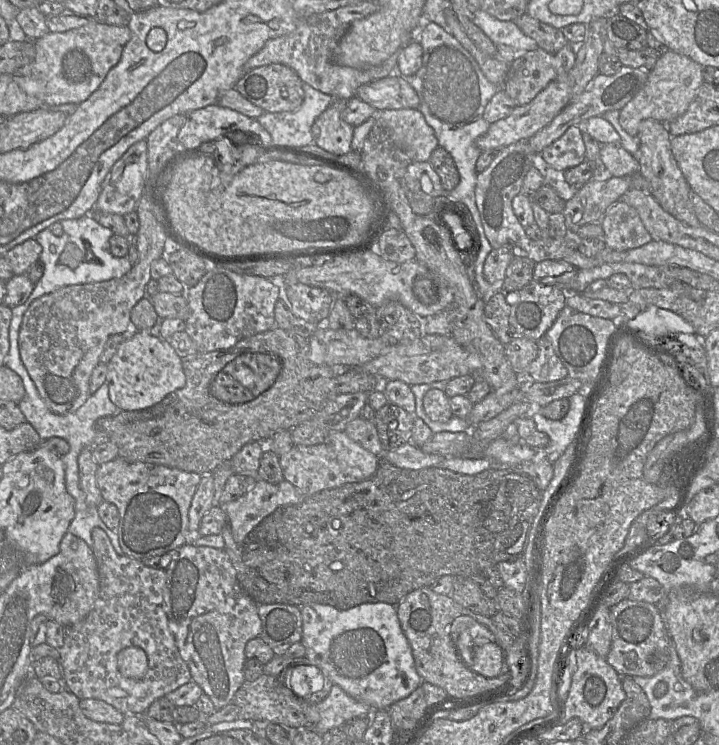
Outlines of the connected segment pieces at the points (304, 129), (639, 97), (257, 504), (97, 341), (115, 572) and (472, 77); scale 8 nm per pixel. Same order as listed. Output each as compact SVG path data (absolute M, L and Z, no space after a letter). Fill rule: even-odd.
M307 83L302 84L304 101L293 112L265 112L257 118L270 133L273 143L281 147L301 148L312 145L312 125L330 107L335 99Z
M672 50L661 54L655 66L649 71L645 85L619 111L619 122L631 136L638 136L639 124L644 119L655 119L664 124L680 117L694 100L703 84L703 66L689 57Z
M256 479L254 485L242 497L224 504L222 508L227 515L227 523L231 527L235 542L241 545L250 532L276 509L283 506L297 505L303 499L304 496L286 480L271 484L264 480Z
M186 114L175 115L157 126L147 137L148 172L143 194L136 207L139 230L134 236L138 250L138 261L131 270L120 278L90 284L77 284L62 287L33 301L24 314L19 331L20 358L27 369L38 394L47 407L55 414L76 412L89 397L89 382L95 366L104 351L106 342L115 334L123 334L131 328L131 311L146 295L146 286L152 279L151 264L164 256L166 242L170 237L164 222L160 204L160 187L170 164L180 155L182 148L177 140L180 129L186 122Z
M95 527L91 534L99 594L84 619L65 627L64 644L58 649L63 679L68 690L80 700L98 699L125 716L144 716L154 701L192 681L164 611L166 572L147 567L127 555L118 555L102 529ZM128 647L139 647L147 654L148 670L140 680L124 677L118 670L117 655Z
M422 21L412 31L411 39L419 42L423 48L422 65L417 73L407 77L406 79L414 88L419 97L419 105L417 109L423 114L428 125L434 130L439 147L444 148L452 156L459 172L460 181L454 189L449 191L448 198L455 203L462 202L468 208L475 223L480 238L480 248L474 262L475 281L477 283L480 296L486 302L493 293L498 290L502 290L502 282L490 284L485 279L483 273L485 260L488 254L491 252L492 247L485 235L475 201L475 186L478 175L475 165L481 154L480 149L476 146L476 140L478 137L486 133L490 126L490 123L483 118L483 113L488 102L491 100L493 95L498 92L499 87L488 81L474 57L450 32L444 30L438 24Z

